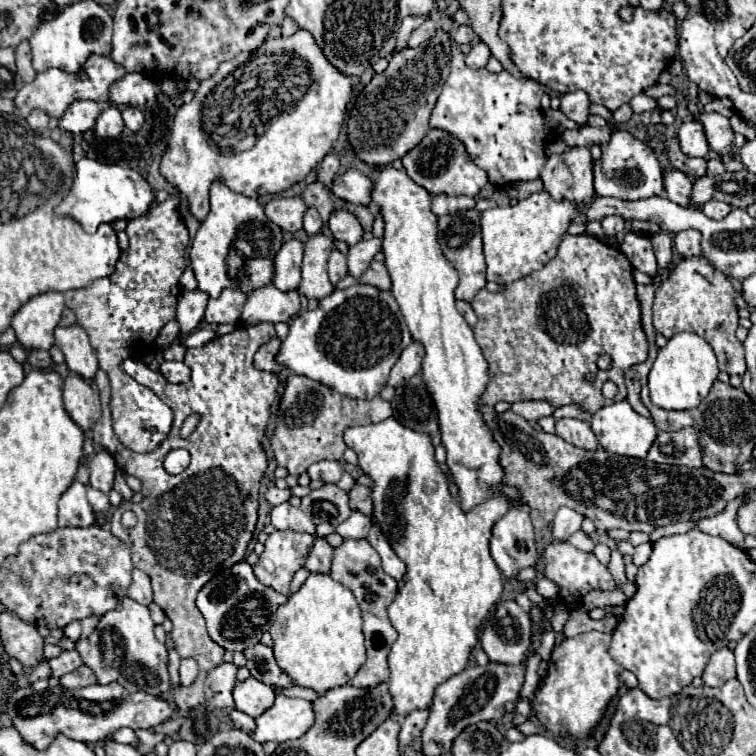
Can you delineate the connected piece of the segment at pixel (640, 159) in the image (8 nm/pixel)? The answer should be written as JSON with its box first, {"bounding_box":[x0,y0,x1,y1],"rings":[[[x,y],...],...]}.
{"bounding_box":[594,128,662,200],"rings":[[[616,128],[608,140],[602,144],[602,156],[594,162],[594,190],[598,196],[612,196],[620,200],[642,200],[662,194],[662,168],[650,146],[634,138],[628,130]]]}

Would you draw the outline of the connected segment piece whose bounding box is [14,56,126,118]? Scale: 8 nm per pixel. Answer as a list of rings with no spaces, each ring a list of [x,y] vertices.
[[[90,56],[90,60],[84,64],[84,72],[88,74],[86,80],[80,80],[78,76],[62,72],[58,68],[50,68],[50,70],[38,74],[32,84],[24,84],[20,88],[20,92],[16,94],[16,98],[14,98],[14,106],[16,106],[14,116],[26,118],[32,110],[44,110],[48,116],[60,118],[74,100],[94,100],[98,104],[106,104],[110,84],[114,80],[120,80],[126,74],[120,64],[114,64],[110,60],[110,56]]]

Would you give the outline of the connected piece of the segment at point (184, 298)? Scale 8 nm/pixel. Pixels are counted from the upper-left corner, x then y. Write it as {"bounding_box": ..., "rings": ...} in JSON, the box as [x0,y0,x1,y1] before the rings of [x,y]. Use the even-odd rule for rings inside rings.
{"bounding_box":[176,290,208,336],"rings":[[[186,290],[180,294],[178,306],[176,306],[176,320],[180,324],[180,334],[186,336],[198,328],[198,324],[202,322],[206,304],[208,304],[208,296],[204,292]]]}

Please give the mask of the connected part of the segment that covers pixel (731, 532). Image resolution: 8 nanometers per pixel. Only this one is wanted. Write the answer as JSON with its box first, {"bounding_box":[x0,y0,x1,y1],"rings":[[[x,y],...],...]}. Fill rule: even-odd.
{"bounding_box":[696,498,746,548],"rings":[[[738,498],[738,500],[732,500],[724,512],[720,512],[718,516],[712,516],[712,518],[704,518],[700,522],[696,522],[696,528],[704,534],[712,534],[712,536],[722,536],[724,540],[728,540],[730,544],[744,548],[744,534],[738,530],[738,524],[736,524],[736,512],[738,512],[738,504],[742,504],[742,500],[746,498]]]}

